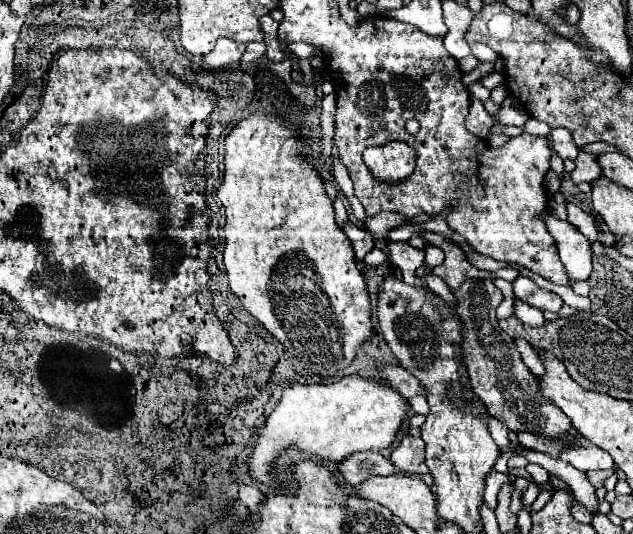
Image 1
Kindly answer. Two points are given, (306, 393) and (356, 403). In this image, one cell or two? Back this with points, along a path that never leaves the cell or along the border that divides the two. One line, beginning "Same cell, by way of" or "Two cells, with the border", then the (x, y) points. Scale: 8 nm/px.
Same cell, by way of (331, 397)

